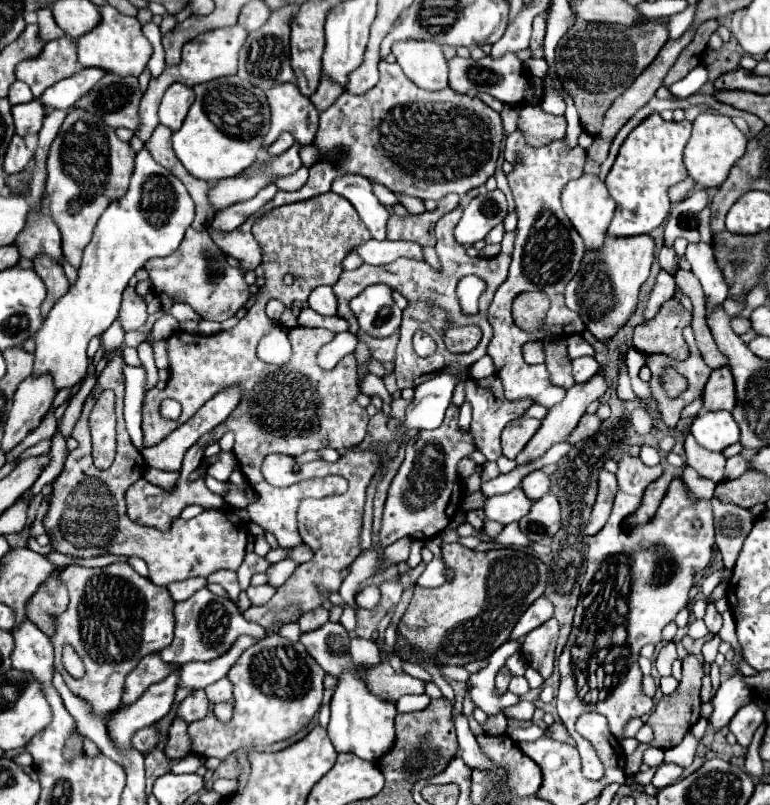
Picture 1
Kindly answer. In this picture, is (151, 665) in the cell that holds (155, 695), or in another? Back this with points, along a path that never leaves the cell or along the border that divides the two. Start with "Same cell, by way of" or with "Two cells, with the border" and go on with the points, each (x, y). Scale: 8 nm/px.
Two cells, with the border (122, 705), (130, 705), (137, 702), (138, 698), (141, 698), (142, 694), (150, 686), (166, 678), (173, 670), (173, 665)

